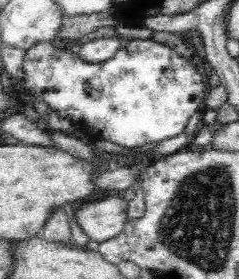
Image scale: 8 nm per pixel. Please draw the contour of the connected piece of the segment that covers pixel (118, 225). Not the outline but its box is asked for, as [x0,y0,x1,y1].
[74,194,128,242]

